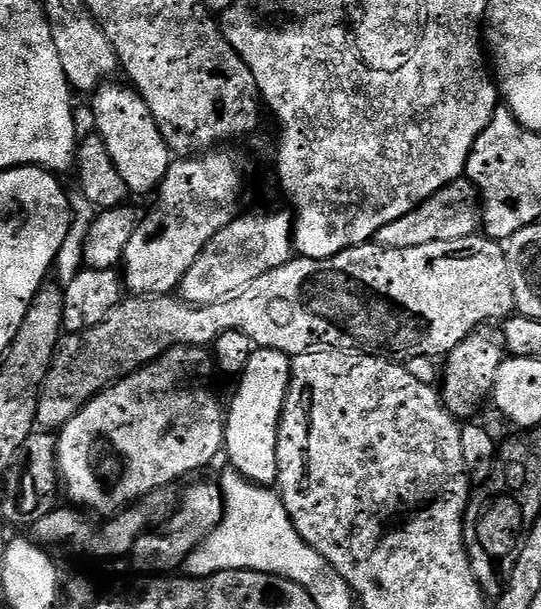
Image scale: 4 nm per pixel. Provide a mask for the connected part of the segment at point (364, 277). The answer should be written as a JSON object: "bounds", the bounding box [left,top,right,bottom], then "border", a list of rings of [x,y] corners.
{"bounds":[37,235,516,431],"border":[[[475,235],[464,239],[452,239],[448,243],[424,243],[424,247],[408,247],[407,249],[389,249],[377,243],[364,245],[353,245],[350,249],[340,251],[328,259],[308,259],[301,255],[295,256],[284,267],[276,271],[268,271],[268,275],[260,275],[260,279],[252,282],[247,289],[235,293],[233,297],[225,297],[220,303],[211,305],[190,305],[183,301],[181,296],[167,295],[164,297],[140,297],[137,295],[127,296],[114,308],[112,315],[104,319],[104,323],[96,323],[96,327],[88,327],[79,333],[71,333],[63,336],[58,343],[58,350],[54,352],[54,358],[50,364],[50,374],[46,376],[46,382],[42,385],[42,394],[38,397],[38,419],[37,424],[46,431],[58,431],[68,423],[68,419],[75,417],[88,402],[116,381],[123,381],[128,375],[132,375],[137,369],[143,369],[145,365],[151,365],[158,361],[170,349],[179,349],[182,345],[193,345],[195,347],[213,346],[214,340],[224,331],[244,331],[252,338],[257,348],[274,348],[276,351],[289,355],[308,353],[315,349],[344,349],[355,353],[373,353],[385,355],[390,359],[409,359],[416,356],[426,356],[433,359],[445,358],[454,348],[475,329],[485,326],[487,323],[494,323],[499,319],[505,319],[515,312],[516,295],[512,285],[511,258],[506,258],[506,253],[501,244],[493,237]]]}

